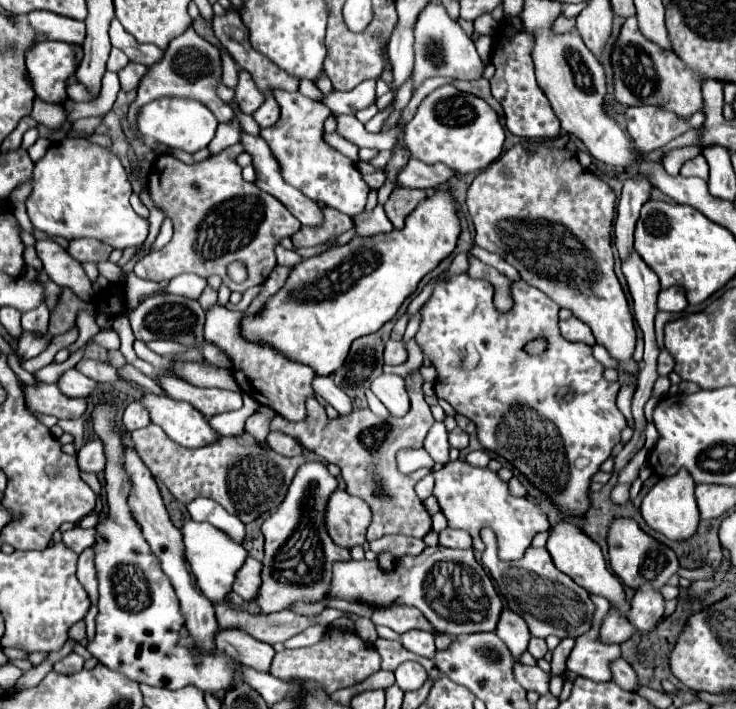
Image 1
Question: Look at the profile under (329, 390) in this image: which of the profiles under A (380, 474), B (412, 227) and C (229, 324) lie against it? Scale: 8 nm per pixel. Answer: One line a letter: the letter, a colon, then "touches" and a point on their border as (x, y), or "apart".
A: touches (346, 414)
B: touches (323, 375)
C: touches (311, 385)

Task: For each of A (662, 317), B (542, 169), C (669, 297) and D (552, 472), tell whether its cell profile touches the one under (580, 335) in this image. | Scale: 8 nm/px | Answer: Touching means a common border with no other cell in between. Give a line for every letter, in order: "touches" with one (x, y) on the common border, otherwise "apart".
A: apart
B: touches (587, 325)
C: apart
D: touches (570, 339)

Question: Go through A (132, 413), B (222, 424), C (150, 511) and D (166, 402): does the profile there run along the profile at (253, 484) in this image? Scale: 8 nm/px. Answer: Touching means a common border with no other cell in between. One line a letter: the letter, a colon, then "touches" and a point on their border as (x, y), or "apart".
A: touches (140, 428)
B: touches (232, 435)
C: touches (144, 463)
D: touches (179, 443)

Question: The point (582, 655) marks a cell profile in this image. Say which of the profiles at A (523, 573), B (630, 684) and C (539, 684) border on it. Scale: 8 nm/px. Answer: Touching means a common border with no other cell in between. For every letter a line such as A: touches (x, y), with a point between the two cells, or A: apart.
A: touches (592, 617)
B: touches (611, 670)
C: apart

